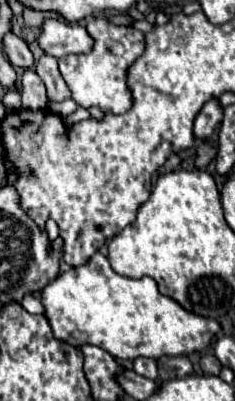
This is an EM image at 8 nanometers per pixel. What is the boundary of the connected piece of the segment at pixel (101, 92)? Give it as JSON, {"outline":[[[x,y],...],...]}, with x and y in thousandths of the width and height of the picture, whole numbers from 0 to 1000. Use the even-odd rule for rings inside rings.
{"outline":[[[391,45],[366,60],[374,85],[400,95],[400,120],[374,135],[306,135],[247,150],[255,185],[281,200],[306,244],[357,264],[417,264],[434,279],[528,284],[562,269],[562,229],[545,214],[545,170],[613,135],[613,80],[562,65],[485,65],[451,45]]]}

